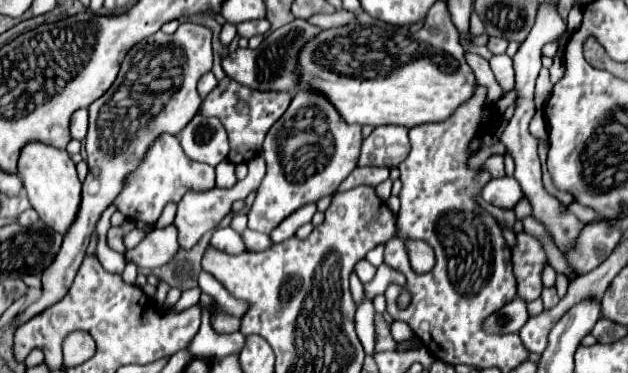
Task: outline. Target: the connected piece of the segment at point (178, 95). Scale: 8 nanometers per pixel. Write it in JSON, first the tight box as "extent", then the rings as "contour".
{"extent":[16,21,212,325],"contour":[[[184,21],[172,35],[158,31],[142,39],[128,51],[112,87],[90,105],[90,127],[86,135],[88,175],[82,187],[80,215],[76,217],[72,229],[68,229],[68,235],[64,237],[64,243],[52,267],[48,267],[48,271],[44,271],[42,275],[42,297],[16,317],[16,325],[32,319],[68,293],[74,275],[86,257],[86,247],[96,229],[96,223],[102,211],[120,193],[124,175],[128,175],[128,171],[136,167],[156,135],[178,135],[184,129],[184,123],[188,123],[188,119],[198,113],[202,99],[196,91],[196,83],[204,73],[212,69],[210,39],[212,29],[190,21]]]}

